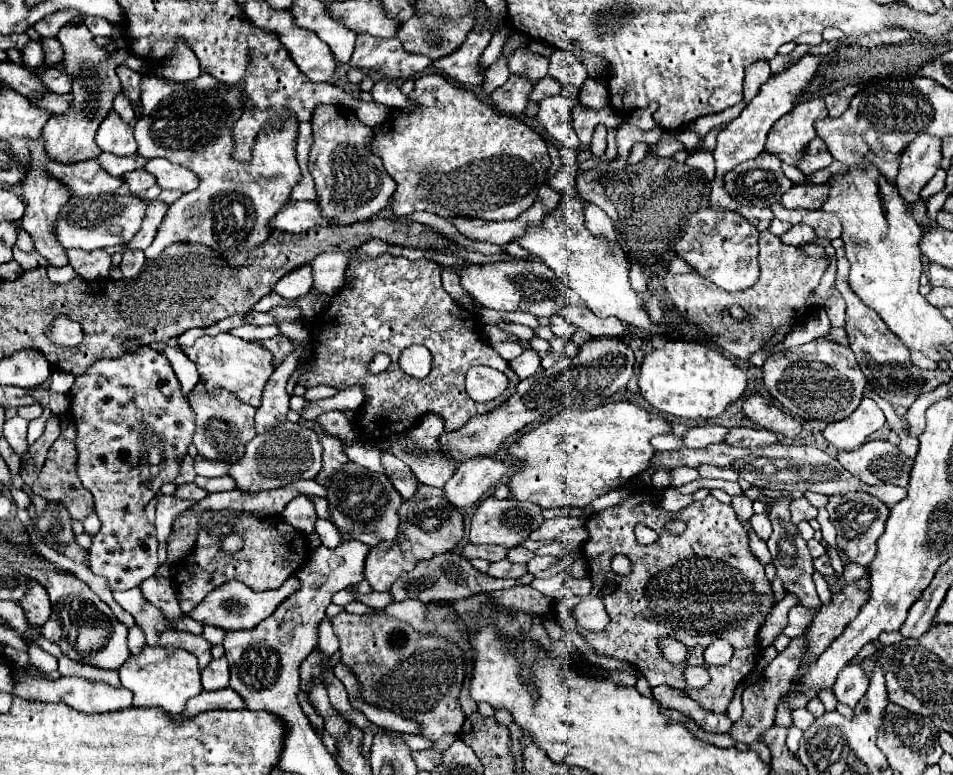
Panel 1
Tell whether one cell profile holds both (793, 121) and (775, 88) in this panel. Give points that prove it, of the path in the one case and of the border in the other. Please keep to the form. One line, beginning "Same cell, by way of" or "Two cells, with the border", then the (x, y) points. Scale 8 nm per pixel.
Two cells, with the border (764, 151), (768, 134), (774, 127), (774, 124), (781, 120), (782, 116), (791, 112), (795, 105), (802, 100)

